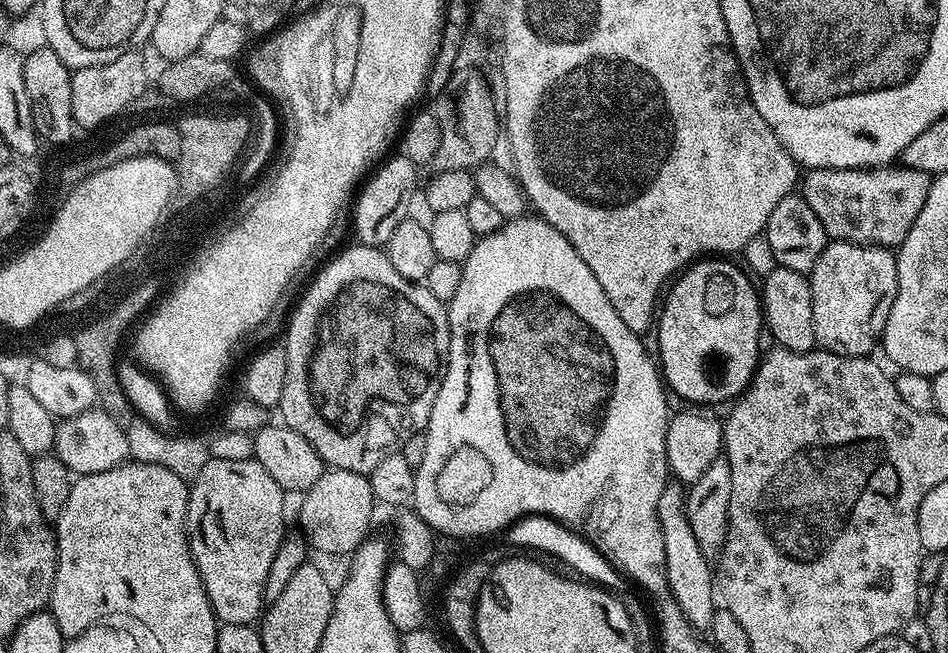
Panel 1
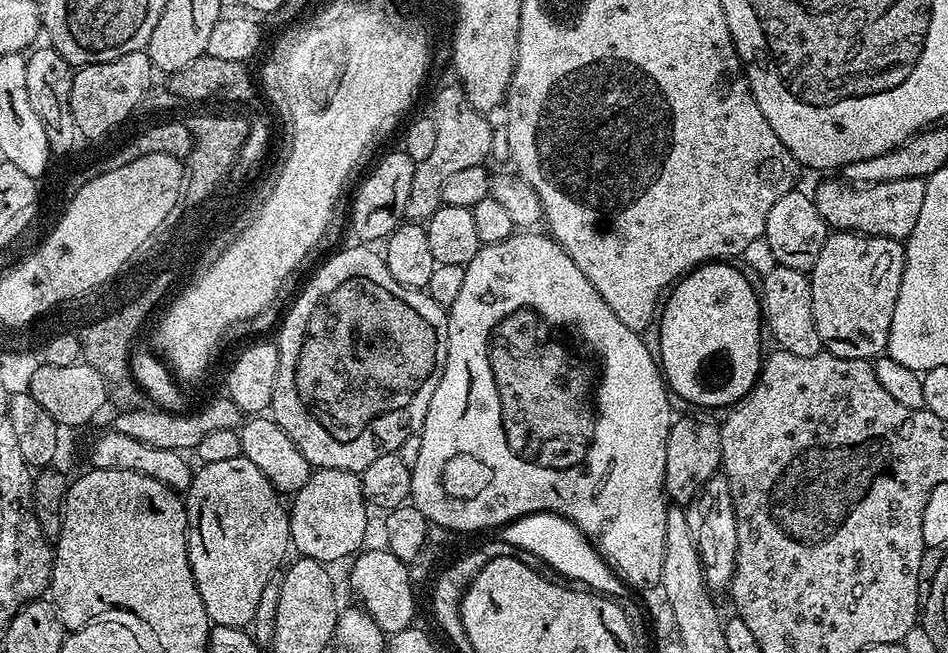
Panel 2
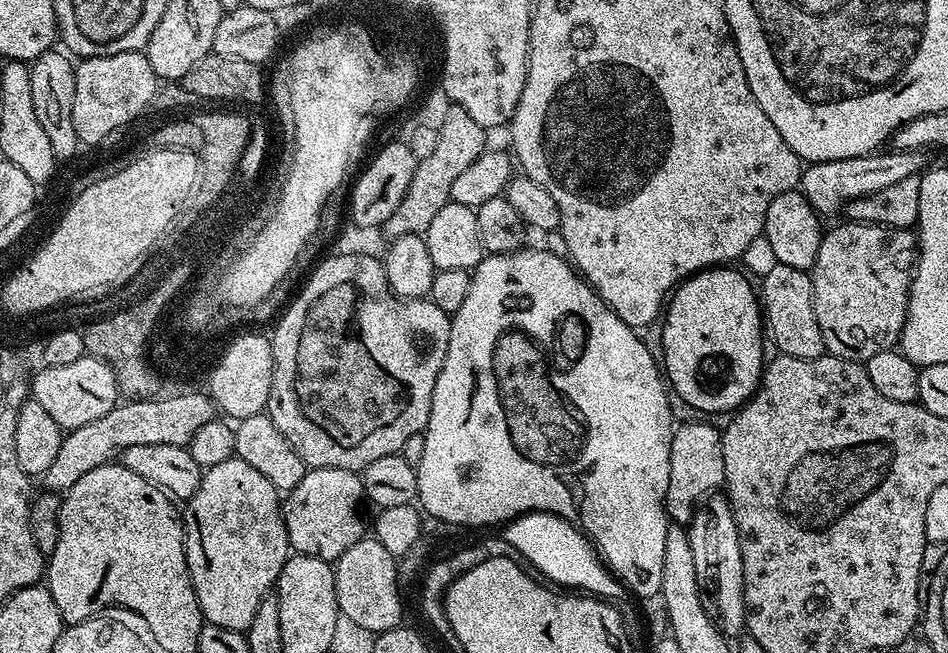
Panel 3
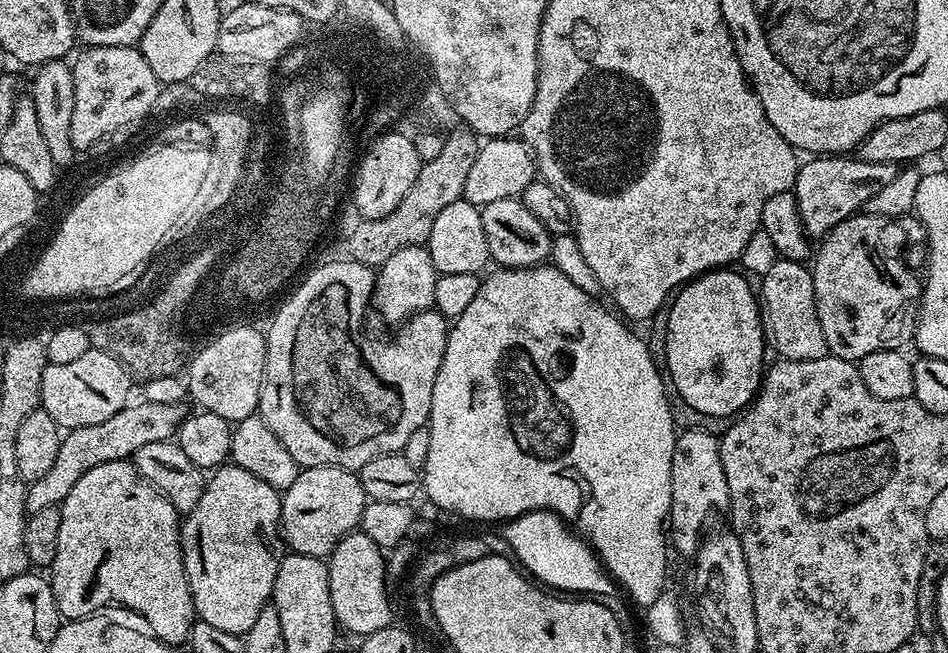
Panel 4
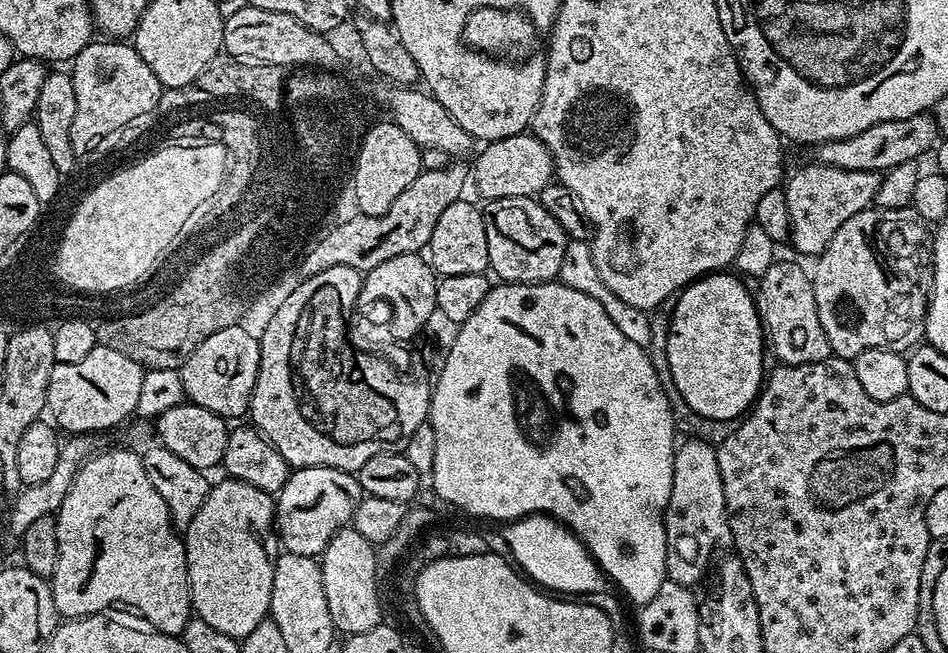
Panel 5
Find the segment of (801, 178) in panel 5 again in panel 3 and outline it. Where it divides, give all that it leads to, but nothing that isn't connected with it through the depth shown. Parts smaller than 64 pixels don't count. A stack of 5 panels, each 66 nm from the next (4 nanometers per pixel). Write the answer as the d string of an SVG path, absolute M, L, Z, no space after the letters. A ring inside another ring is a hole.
M898 149L877 150L869 156L858 158L838 158L830 162L808 164L802 172L802 191L821 217L828 218L831 212L843 209L852 200L866 194L874 194L885 186L895 186L897 182L911 176L920 176L925 171L923 151Z

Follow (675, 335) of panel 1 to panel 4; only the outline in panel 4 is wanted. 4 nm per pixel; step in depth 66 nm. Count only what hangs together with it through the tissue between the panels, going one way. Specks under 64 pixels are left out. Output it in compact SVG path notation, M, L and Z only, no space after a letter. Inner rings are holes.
M732 270L705 272L704 275L689 280L671 297L670 307L667 309L668 329L664 332L664 360L668 363L667 375L670 377L671 387L682 394L690 407L702 414L735 417L752 403L762 383L762 373L766 368L766 337L753 285L751 288L747 284L749 281L739 271L728 271Z

